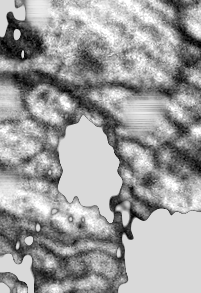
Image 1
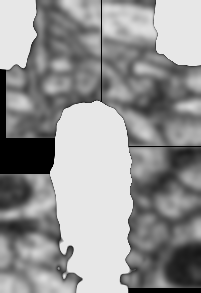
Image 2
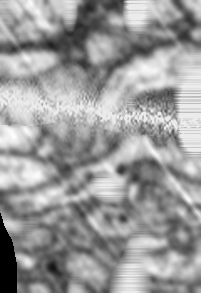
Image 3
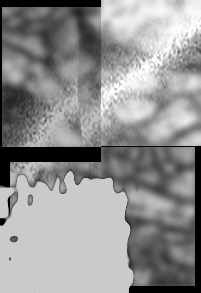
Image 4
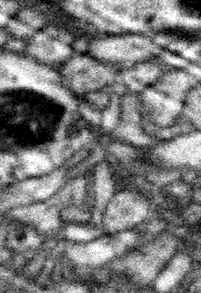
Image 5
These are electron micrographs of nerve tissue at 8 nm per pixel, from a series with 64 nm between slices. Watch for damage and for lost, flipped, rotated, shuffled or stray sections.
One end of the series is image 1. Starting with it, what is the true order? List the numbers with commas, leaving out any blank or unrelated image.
1, 2, 5, 3, 4

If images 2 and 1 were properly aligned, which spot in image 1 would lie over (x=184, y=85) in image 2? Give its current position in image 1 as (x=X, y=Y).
(x=74, y=261)

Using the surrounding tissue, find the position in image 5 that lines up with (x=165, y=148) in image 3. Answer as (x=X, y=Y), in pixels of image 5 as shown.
(x=68, y=143)

